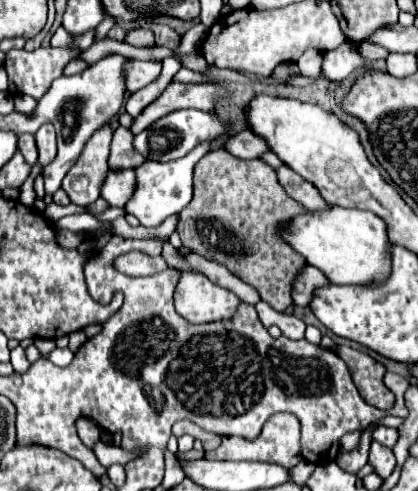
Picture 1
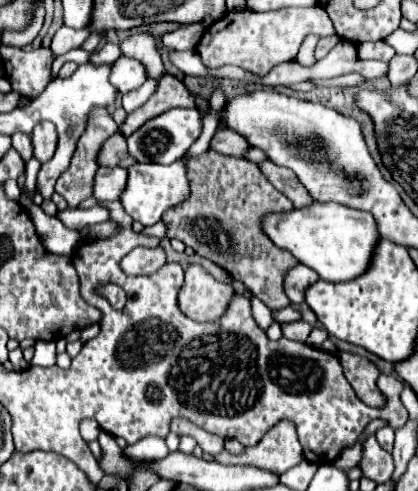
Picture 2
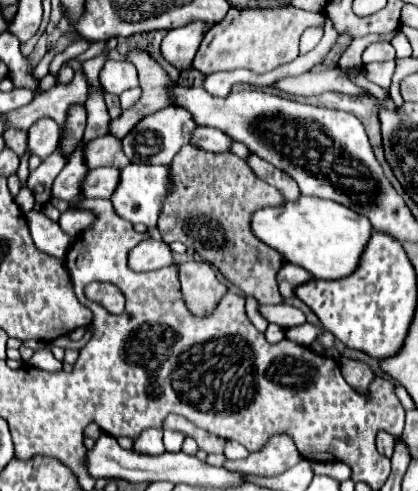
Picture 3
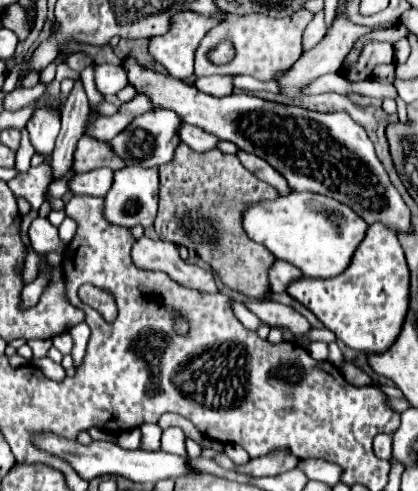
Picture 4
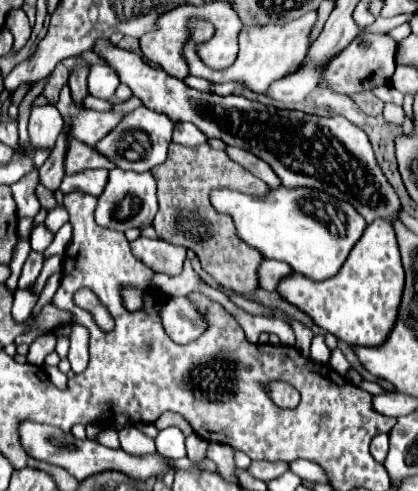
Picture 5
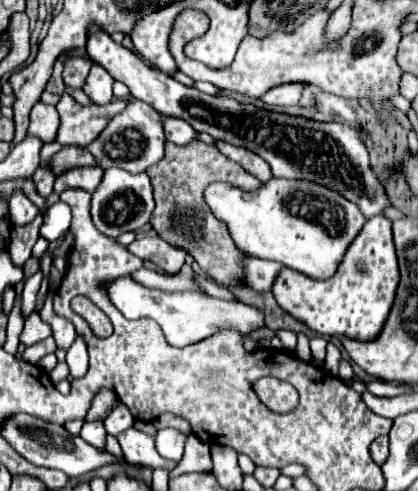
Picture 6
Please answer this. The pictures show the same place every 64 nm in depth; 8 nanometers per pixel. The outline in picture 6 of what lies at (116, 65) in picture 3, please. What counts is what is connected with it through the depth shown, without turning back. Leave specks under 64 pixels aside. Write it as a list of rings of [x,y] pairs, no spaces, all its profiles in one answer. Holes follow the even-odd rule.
[[[98,64],[92,66],[86,82],[84,82],[84,94],[94,102],[94,104],[110,104],[112,102],[112,84],[114,78]]]

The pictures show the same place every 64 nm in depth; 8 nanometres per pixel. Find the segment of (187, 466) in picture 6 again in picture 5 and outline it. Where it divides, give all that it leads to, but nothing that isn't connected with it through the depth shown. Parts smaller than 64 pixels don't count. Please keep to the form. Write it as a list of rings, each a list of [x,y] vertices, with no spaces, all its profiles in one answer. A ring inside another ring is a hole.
[[[190,434],[186,438],[186,452],[188,452],[186,456],[190,456],[190,460],[192,460],[194,466],[198,466],[200,462],[206,460],[206,448],[208,448],[208,442],[204,442],[200,436]]]

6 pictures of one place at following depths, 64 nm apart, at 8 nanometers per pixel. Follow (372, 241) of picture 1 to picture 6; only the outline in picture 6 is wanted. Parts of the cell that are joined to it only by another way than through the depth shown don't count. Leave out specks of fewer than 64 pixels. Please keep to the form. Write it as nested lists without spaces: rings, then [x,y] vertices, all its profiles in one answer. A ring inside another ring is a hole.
[[[272,178],[250,192],[232,184],[212,182],[208,184],[208,190],[204,190],[204,202],[212,214],[228,226],[228,232],[242,254],[280,262],[282,266],[316,280],[326,280],[336,272],[348,244],[366,222],[356,204],[322,184],[312,184],[308,180]]]

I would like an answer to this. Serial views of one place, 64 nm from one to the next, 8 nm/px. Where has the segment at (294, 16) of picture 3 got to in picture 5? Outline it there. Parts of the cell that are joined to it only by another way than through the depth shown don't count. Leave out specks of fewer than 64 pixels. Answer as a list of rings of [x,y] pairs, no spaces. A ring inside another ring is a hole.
[[[308,12],[302,18],[288,22],[286,28],[278,26],[278,24],[268,24],[264,28],[262,26],[244,26],[240,32],[240,52],[238,52],[236,62],[226,70],[212,70],[196,56],[196,44],[209,40],[214,35],[214,28],[208,20],[192,18],[188,22],[190,38],[186,40],[186,44],[182,48],[182,56],[188,64],[190,74],[196,78],[204,78],[214,84],[242,82],[254,94],[264,94],[274,80],[280,80],[280,76],[288,76],[288,72],[296,72],[296,68],[300,68],[300,64],[306,60],[308,48],[310,48],[310,32],[312,32],[314,24],[316,24],[316,12]]]

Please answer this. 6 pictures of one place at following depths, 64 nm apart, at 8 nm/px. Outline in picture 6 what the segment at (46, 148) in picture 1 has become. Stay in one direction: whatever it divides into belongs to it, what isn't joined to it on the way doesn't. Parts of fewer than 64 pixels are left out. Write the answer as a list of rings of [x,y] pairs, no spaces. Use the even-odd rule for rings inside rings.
[[[36,102],[30,112],[28,134],[38,136],[42,142],[52,142],[56,140],[58,126],[60,126],[60,118],[58,118],[56,108],[44,102]]]

